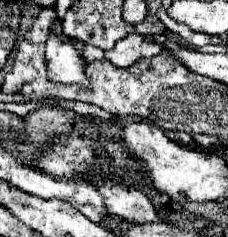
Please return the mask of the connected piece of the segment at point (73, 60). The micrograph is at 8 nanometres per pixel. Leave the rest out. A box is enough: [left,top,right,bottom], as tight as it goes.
[46,30,86,88]

